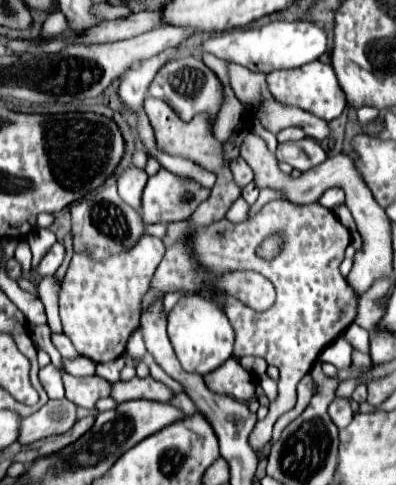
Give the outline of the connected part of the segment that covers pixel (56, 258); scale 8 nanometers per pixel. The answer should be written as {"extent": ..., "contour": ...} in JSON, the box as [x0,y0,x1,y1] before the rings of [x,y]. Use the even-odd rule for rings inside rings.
{"extent":[38,242,66,276],"contour":[[[56,242],[56,244],[50,248],[50,252],[42,258],[42,262],[40,262],[40,266],[38,266],[38,274],[40,274],[40,276],[54,274],[54,272],[60,268],[60,264],[64,262],[64,256],[66,256],[64,244],[62,244],[62,242]]]}

